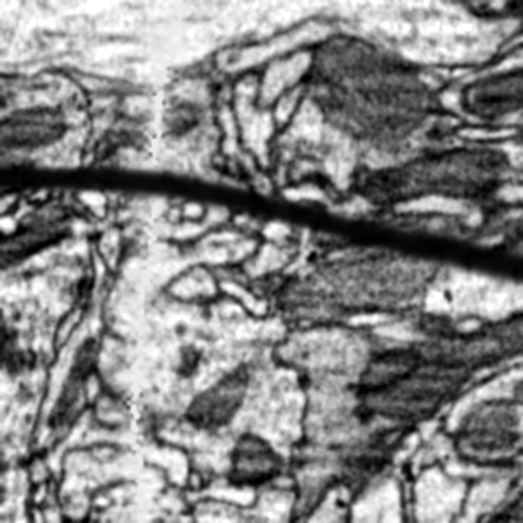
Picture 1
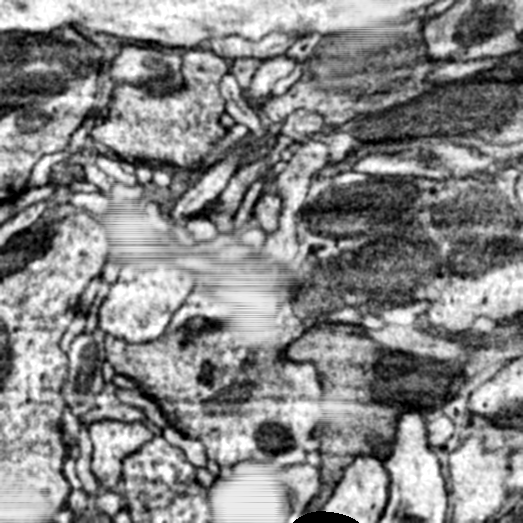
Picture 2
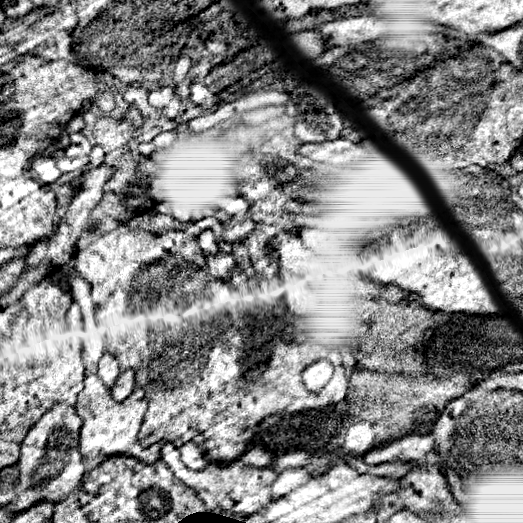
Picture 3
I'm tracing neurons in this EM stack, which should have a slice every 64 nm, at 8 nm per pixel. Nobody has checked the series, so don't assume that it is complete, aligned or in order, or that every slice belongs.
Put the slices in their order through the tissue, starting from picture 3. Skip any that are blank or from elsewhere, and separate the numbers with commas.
3, 1, 2

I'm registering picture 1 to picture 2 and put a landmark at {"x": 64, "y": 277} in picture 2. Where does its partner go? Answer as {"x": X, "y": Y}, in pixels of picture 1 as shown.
{"x": 63, "y": 265}

